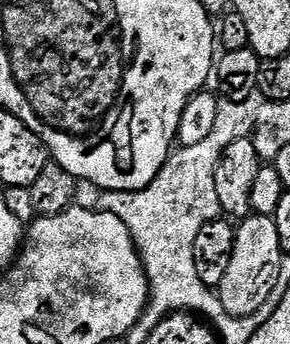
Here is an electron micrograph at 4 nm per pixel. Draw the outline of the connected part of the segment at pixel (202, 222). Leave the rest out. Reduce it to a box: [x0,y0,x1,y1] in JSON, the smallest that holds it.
[108,120,235,323]

